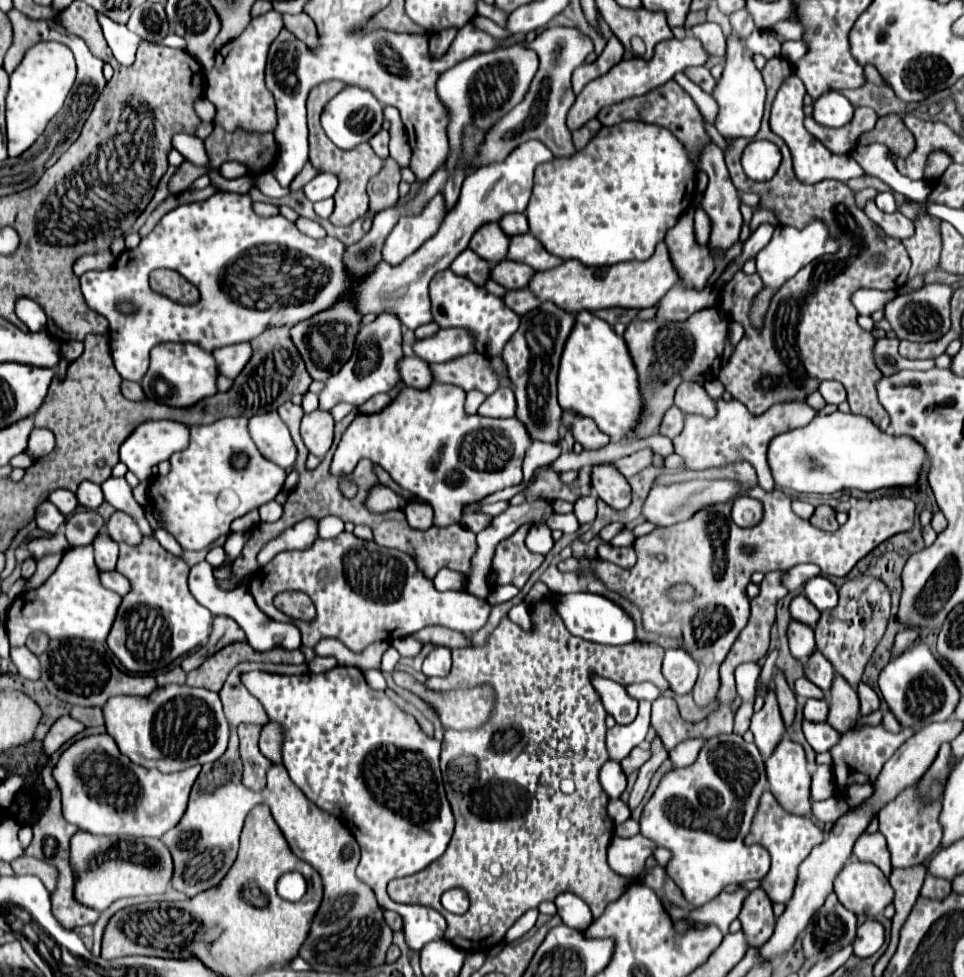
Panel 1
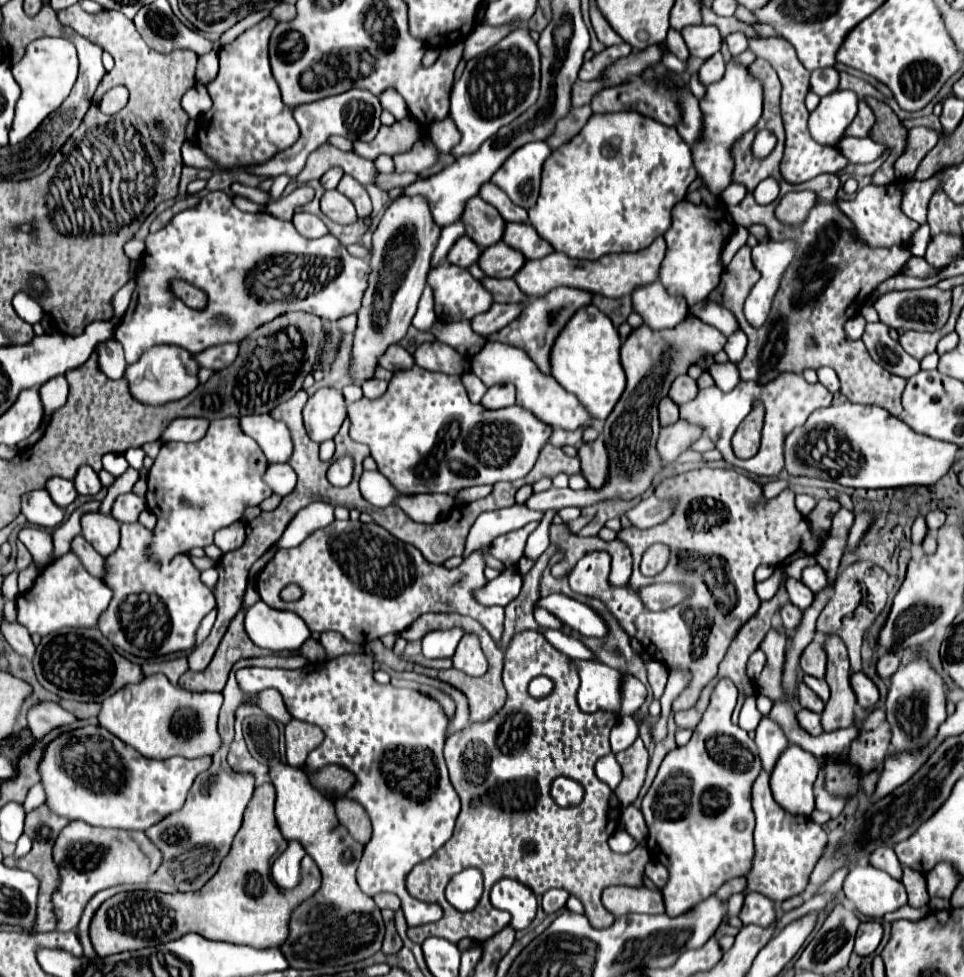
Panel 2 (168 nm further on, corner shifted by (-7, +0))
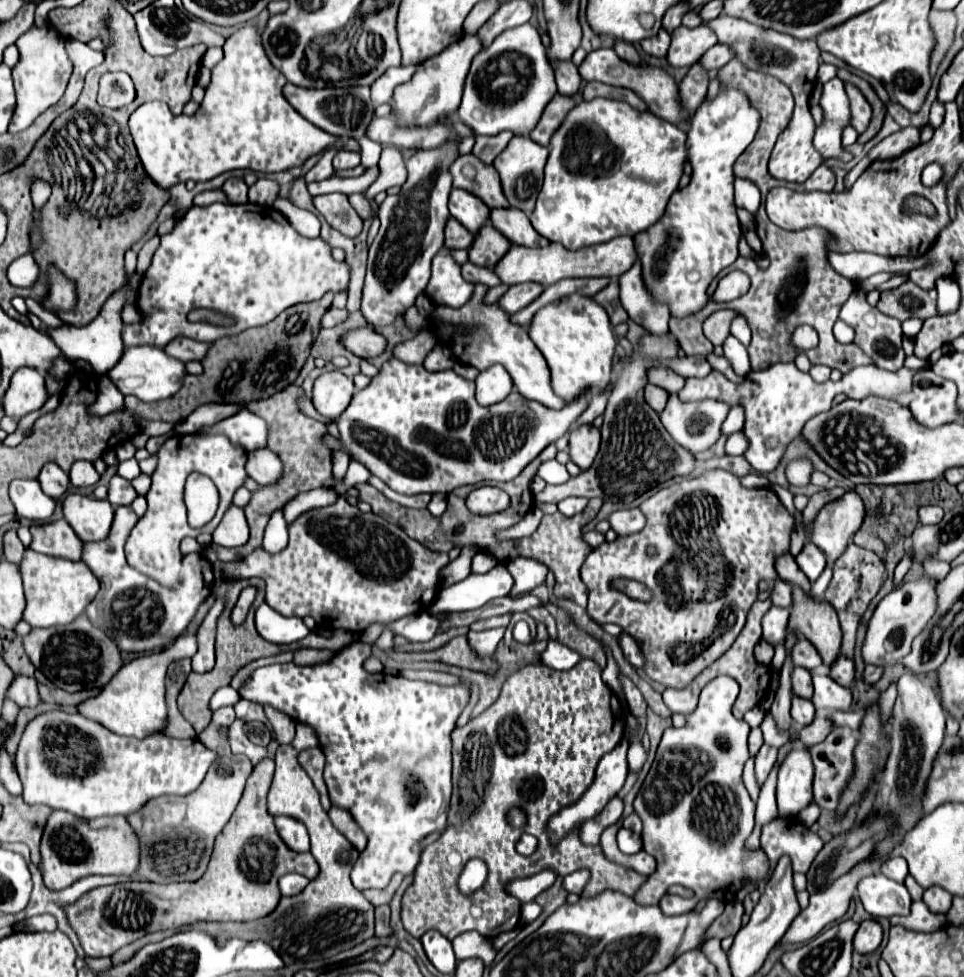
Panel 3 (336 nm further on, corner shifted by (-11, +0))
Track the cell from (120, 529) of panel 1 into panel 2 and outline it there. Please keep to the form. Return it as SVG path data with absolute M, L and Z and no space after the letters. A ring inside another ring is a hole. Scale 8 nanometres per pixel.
M125 493L115 499L111 507L111 515L121 523L131 523L131 521L137 521L143 509L147 509L143 497L137 497L135 493Z

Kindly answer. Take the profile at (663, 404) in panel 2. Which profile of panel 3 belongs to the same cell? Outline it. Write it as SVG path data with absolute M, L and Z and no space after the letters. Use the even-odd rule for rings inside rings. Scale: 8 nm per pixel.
M647 385L647 387L645 387L645 399L647 399L647 403L649 403L657 413L661 413L661 411L665 409L667 397L669 397L669 393L663 391L663 389L659 389L659 387L655 387L655 385Z

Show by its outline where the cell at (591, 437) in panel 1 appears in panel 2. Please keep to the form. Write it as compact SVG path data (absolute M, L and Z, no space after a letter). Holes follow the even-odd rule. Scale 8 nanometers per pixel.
M489 341L487 345L483 345L479 353L471 357L469 365L471 365L471 371L487 387L497 383L513 383L517 389L517 403L529 409L535 417L539 417L547 425L561 427L561 429L577 429L577 427L591 425L591 415L583 409L583 405L571 393L567 393L551 375L539 371L539 367L531 361L531 357L527 357L527 353L523 353L523 349L519 347Z

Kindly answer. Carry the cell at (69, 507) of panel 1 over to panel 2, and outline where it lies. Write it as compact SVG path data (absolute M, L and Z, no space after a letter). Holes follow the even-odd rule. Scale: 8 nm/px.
M51 477L51 481L47 481L45 489L49 491L51 499L53 499L59 507L63 507L63 509L65 509L69 503L73 503L73 499L77 497L77 491L75 491L73 481L63 479L63 477Z

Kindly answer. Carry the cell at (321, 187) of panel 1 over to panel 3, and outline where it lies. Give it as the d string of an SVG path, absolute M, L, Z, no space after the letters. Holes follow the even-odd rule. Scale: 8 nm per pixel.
M339 151L333 159L333 169L335 171L343 171L343 169L355 169L361 163L361 155L359 153L351 153L351 151Z

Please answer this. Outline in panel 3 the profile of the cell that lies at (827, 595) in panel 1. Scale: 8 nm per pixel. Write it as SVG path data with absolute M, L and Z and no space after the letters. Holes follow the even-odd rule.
M811 541L805 543L803 551L797 555L797 565L801 567L801 571L807 575L807 579L813 583L825 569L825 555L819 547L815 547Z

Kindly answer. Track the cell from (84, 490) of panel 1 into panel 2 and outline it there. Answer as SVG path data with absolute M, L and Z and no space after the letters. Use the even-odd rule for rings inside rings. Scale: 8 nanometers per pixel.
M89 465L79 467L73 483L75 483L75 489L79 495L97 495L97 491L101 489L101 481Z

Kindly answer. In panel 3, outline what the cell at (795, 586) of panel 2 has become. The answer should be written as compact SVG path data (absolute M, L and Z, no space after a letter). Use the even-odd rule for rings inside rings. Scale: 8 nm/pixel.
M791 555L779 557L779 559L777 559L777 563L775 563L775 569L777 569L777 573L779 573L779 577L781 577L783 581L787 581L789 585L799 587L799 589L803 589L805 593L809 593L811 583L809 583L809 581L807 581L807 577L801 573L799 565L795 563L795 559L793 559Z

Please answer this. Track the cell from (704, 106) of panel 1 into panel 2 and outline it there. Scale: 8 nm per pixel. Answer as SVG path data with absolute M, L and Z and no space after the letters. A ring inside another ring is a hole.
M669 49L663 51L663 59L661 59L661 63L663 63L667 69L671 69L671 71L683 71L683 69L685 69L685 63L679 61Z

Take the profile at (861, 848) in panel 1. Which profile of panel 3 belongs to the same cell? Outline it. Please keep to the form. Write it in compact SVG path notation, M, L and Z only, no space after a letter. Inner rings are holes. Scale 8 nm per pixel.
M893 857L893 859L885 861L885 863L881 863L879 871L883 875L887 875L889 879L895 879L895 881L903 883L905 877L907 877L907 861L903 857Z

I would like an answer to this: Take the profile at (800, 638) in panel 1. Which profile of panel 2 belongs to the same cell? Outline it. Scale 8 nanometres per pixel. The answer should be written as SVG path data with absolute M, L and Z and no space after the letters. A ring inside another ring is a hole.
M787 601L787 603L781 603L779 615L785 629L795 629L795 625L799 625L799 619L801 619L801 609L797 609L795 605L791 605L791 601Z

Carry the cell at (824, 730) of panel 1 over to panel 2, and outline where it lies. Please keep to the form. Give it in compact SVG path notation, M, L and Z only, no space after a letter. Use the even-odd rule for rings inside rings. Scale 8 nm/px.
M799 709L799 711L795 713L795 717L797 717L799 727L803 727L807 733L811 733L811 735L823 733L823 729L821 729L821 725L819 725L819 715L817 715L817 713L807 711L807 709Z

